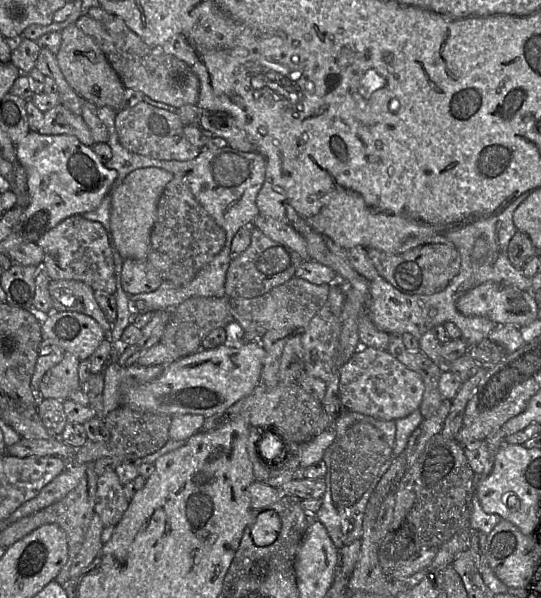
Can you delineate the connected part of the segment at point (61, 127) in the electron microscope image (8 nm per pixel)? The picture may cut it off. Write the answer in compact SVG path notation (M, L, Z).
M61 104L44 112L38 133L43 135L72 135L86 146L92 147L95 144L90 129L82 116L72 113Z

